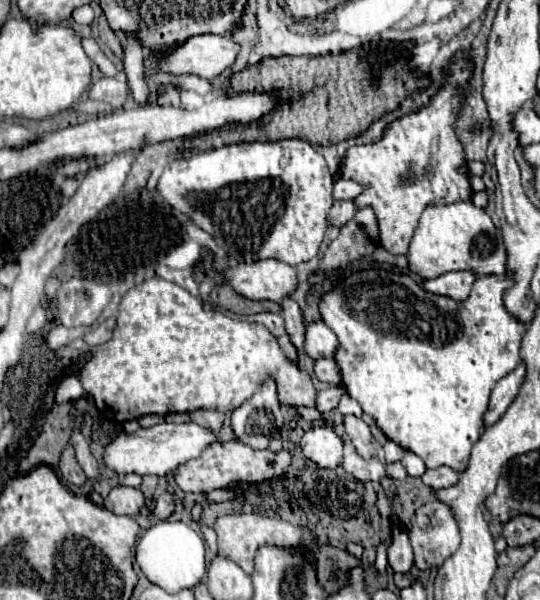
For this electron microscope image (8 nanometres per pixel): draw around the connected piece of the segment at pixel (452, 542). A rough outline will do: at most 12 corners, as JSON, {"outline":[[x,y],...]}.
{"outline":[[443,501],[415,511],[409,537],[419,571],[459,547]]}

